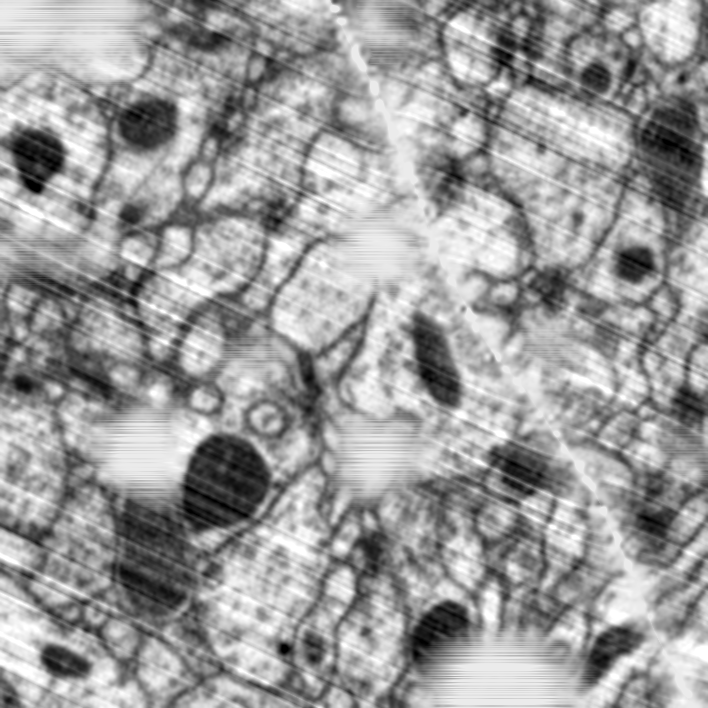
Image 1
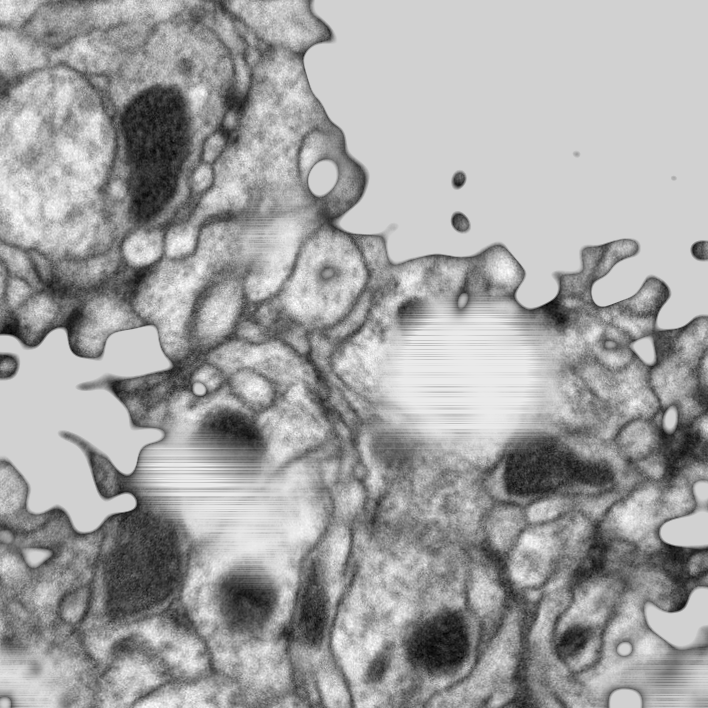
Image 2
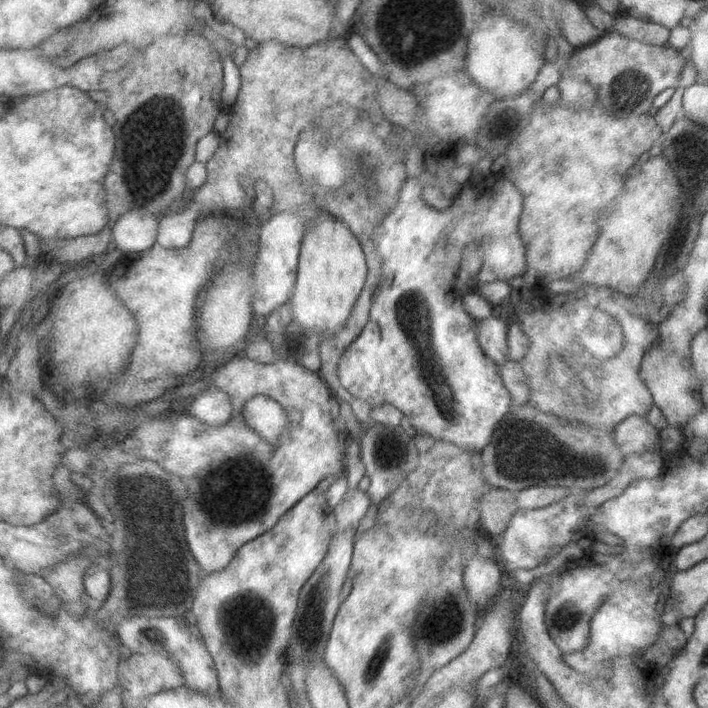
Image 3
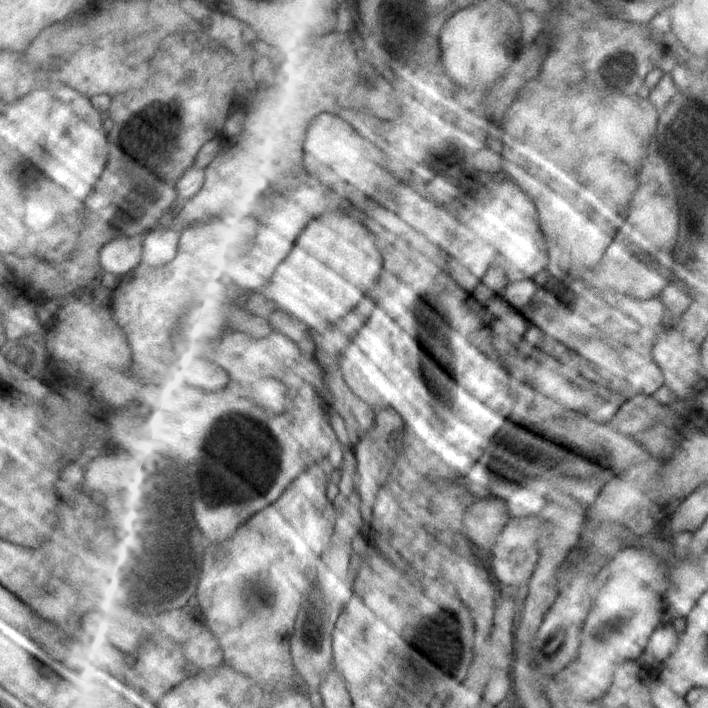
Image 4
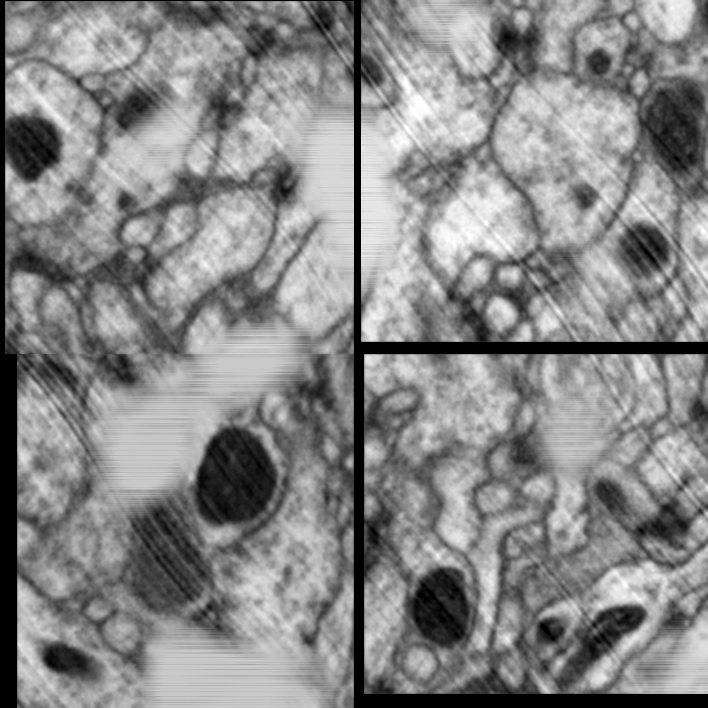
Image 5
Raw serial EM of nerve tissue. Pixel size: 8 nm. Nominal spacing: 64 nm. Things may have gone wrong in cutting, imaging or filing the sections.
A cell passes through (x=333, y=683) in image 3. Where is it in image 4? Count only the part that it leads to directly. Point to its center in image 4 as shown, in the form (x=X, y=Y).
(x=336, y=696)

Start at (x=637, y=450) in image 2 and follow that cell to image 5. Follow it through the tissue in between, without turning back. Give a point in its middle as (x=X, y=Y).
(x=631, y=449)

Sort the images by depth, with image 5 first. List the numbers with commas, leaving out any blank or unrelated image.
5, 1, 4, 2, 3

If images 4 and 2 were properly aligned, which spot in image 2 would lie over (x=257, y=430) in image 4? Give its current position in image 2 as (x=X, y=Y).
(x=242, y=422)

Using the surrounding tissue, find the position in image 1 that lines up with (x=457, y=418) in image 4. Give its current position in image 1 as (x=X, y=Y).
(x=470, y=424)

